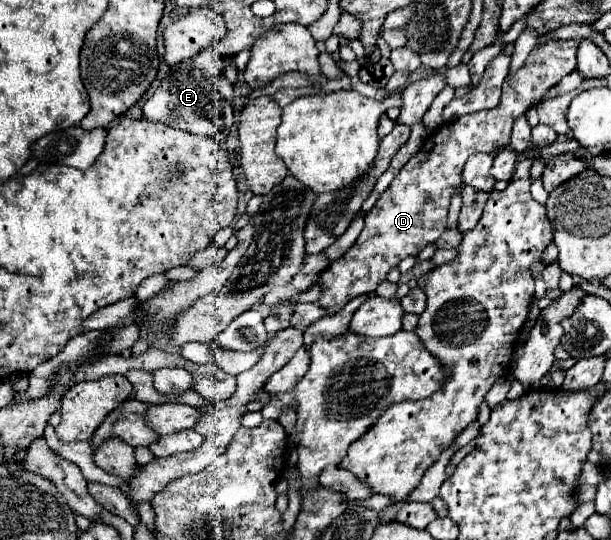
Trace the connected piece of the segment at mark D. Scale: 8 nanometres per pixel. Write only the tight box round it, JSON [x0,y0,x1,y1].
[317,40,575,316]

